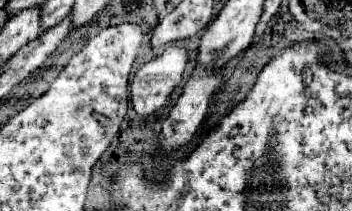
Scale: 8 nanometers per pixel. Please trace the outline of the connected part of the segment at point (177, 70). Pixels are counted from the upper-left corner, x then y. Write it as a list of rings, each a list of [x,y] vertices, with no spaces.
[[[170,45],[164,55],[142,65],[130,85],[132,107],[138,115],[150,115],[160,109],[172,89],[180,83],[186,67],[186,49]]]

